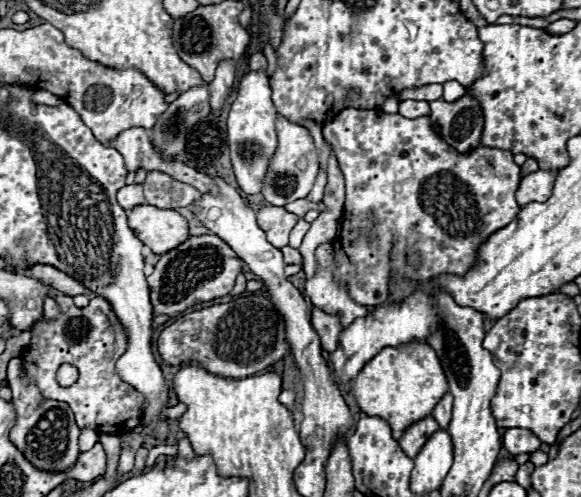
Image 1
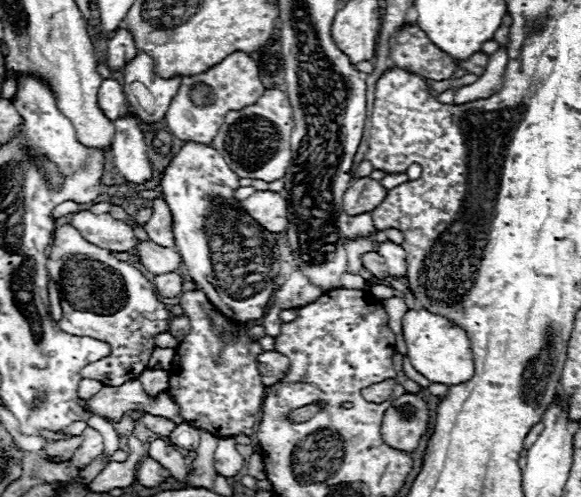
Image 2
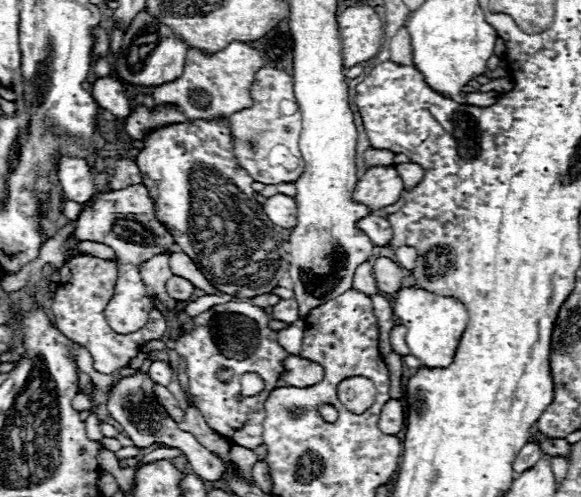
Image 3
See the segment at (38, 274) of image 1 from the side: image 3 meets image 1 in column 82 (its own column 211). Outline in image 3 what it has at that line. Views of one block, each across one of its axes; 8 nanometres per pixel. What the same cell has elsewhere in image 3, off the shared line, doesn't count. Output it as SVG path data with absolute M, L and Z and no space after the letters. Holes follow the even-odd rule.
M174 252L174 254L170 256L170 270L172 270L172 274L178 274L178 276L182 276L182 278L194 282L194 286L200 288L200 290L204 290L206 294L220 294L220 292L204 278L204 274L196 268L196 264L194 264L184 252Z

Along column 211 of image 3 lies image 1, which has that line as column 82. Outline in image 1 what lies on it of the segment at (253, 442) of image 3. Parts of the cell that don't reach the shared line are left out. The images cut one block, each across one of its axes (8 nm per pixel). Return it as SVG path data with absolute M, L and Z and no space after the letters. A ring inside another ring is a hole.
M54 294L62 314L56 320L40 318L34 324L32 342L24 348L22 360L26 366L26 376L32 378L42 396L58 402L70 404L76 414L76 422L80 428L90 426L96 432L130 432L140 424L144 396L128 382L120 380L116 374L116 360L124 354L128 346L128 338L120 326L120 322L102 310L110 308L108 300L96 296L90 300L86 308L76 308L72 296ZM60 364L72 364L78 368L78 380L70 388L62 388L54 374Z

